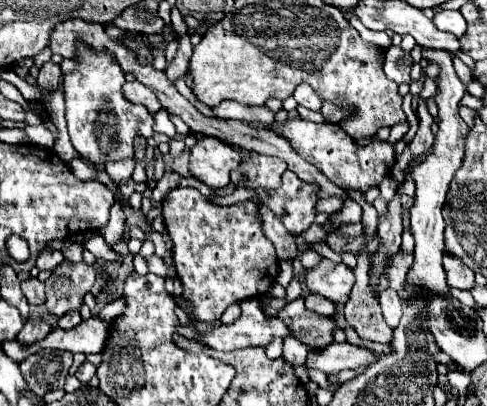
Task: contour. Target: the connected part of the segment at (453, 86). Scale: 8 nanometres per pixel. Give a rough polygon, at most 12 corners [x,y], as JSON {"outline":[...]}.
{"outline":[[450,53],[436,63],[438,133],[412,171],[416,239],[408,281],[448,293],[442,205],[462,165],[468,127],[458,115],[466,85]]}

